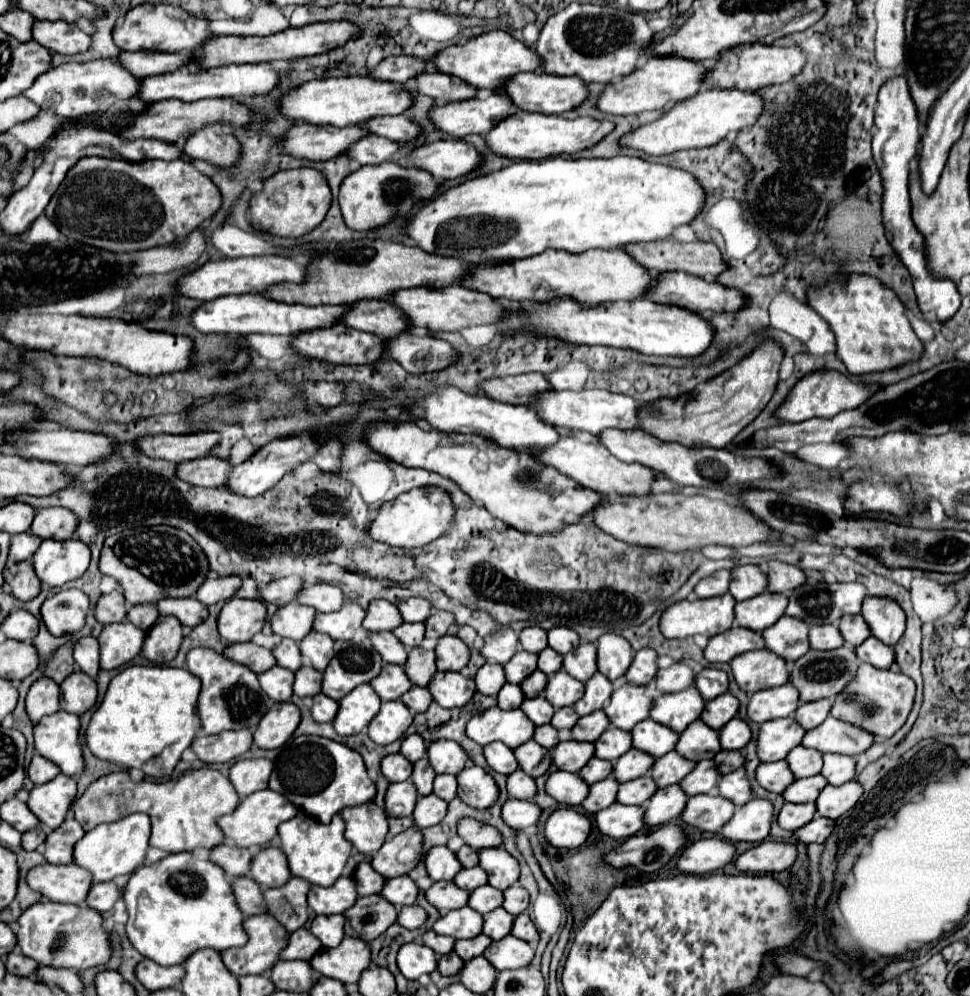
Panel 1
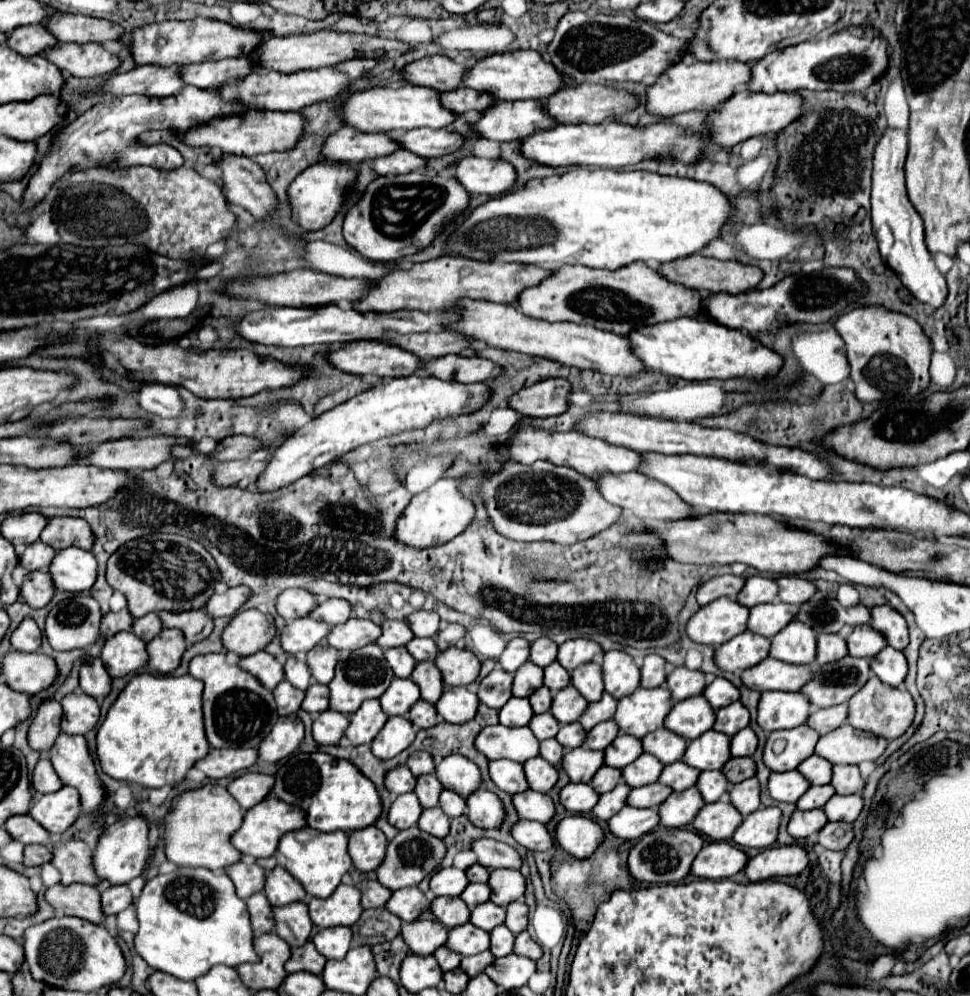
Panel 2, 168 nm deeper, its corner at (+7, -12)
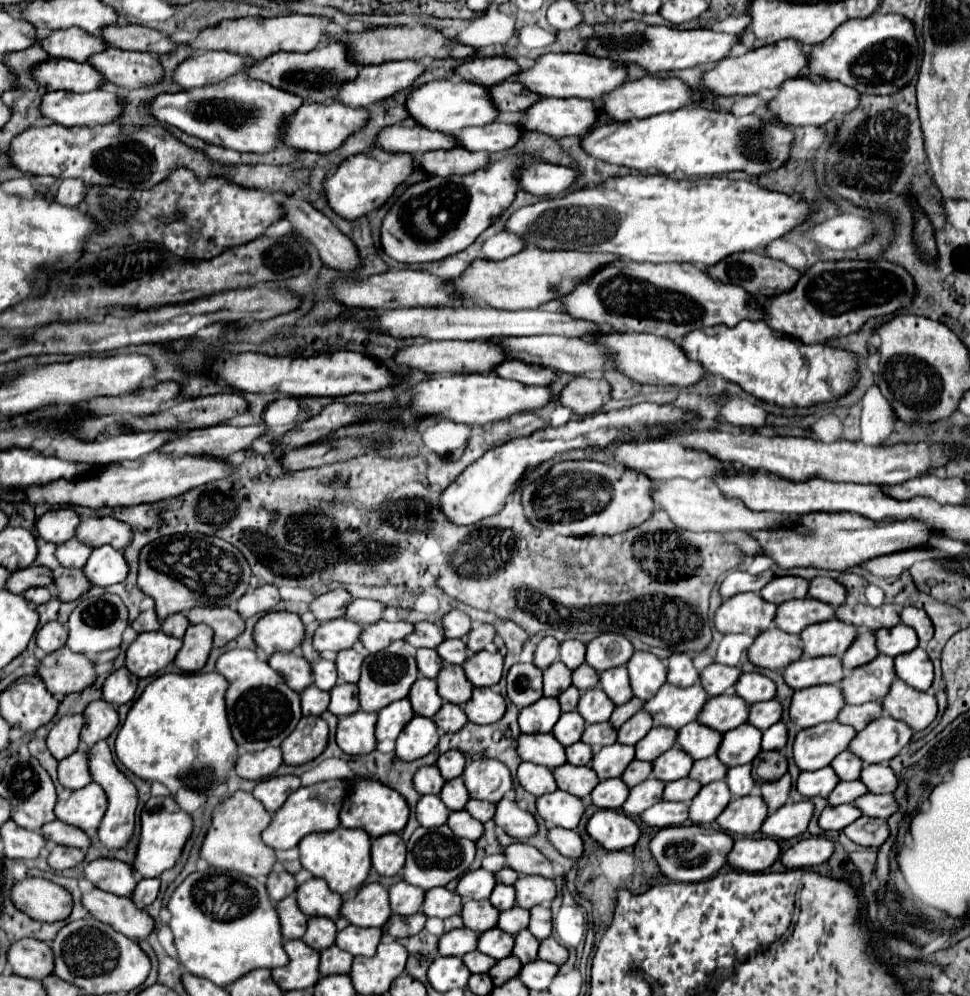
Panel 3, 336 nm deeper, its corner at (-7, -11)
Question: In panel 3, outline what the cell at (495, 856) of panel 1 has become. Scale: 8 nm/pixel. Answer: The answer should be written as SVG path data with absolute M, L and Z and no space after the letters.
M518 876L514 882L516 906L532 908L536 904L550 904L556 896L554 880L544 876Z

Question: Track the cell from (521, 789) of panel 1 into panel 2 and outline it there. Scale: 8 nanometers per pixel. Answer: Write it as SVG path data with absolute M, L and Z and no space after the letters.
M528 789L524 793L516 793L512 799L514 799L514 807L516 807L520 819L548 823L556 813L554 801L546 793Z

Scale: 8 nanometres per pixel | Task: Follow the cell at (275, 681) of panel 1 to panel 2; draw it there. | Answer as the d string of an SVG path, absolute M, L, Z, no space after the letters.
M282 681L274 689L274 697L276 697L276 703L278 703L278 713L280 715L294 715L300 709L306 693L300 691L300 689L296 689L288 681Z

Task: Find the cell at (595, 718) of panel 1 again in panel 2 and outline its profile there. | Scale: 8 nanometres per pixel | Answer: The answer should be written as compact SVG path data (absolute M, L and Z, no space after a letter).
M608 719L608 721L604 721L604 723L598 723L598 725L588 733L584 745L590 747L590 749L606 749L606 747L618 737L618 733L620 733L620 729L618 729L616 721L614 721L614 719Z

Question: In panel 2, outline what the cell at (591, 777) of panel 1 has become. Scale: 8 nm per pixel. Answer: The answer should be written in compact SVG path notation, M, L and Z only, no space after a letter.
M604 765L604 767L594 775L594 779L590 781L590 785L592 785L598 793L606 793L606 791L612 791L620 781L622 781L622 771Z

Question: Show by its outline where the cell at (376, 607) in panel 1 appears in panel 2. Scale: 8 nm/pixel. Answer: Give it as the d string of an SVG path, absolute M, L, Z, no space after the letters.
M386 619L382 625L382 635L376 643L386 651L390 647L402 647L402 645L410 643L410 639L414 639L414 633L406 621Z

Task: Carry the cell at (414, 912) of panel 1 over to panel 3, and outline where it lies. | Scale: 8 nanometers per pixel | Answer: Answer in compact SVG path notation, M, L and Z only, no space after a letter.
M454 928L440 936L438 954L440 956L462 956L476 948L478 934L468 928Z

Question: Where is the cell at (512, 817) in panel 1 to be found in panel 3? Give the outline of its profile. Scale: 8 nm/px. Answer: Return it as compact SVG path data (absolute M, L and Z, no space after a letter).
M554 826L548 830L548 840L566 858L578 858L582 854L582 838L574 830L564 830Z

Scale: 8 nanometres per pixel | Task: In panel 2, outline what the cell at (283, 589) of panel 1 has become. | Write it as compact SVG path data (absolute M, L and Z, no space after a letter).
M286 589L284 593L278 595L276 609L286 621L290 621L306 617L310 611L318 607L318 603L320 603L318 597L306 589Z

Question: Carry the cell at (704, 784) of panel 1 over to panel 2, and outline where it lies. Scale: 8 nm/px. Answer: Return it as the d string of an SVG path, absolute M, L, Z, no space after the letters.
M702 771L696 785L698 785L704 801L706 803L714 803L726 793L728 779L724 777L722 771Z

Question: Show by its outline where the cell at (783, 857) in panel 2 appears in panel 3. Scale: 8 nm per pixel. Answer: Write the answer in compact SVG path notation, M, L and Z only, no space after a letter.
M804 838L790 846L782 856L780 862L788 870L796 868L812 868L826 862L832 856L834 844L826 838Z

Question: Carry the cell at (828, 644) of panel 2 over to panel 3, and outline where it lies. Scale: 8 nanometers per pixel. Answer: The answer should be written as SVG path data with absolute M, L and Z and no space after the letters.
M858 632L856 640L852 642L852 646L842 656L842 666L848 672L848 670L852 670L856 666L862 666L862 664L870 662L876 656L878 656L878 650L874 646L874 634Z

